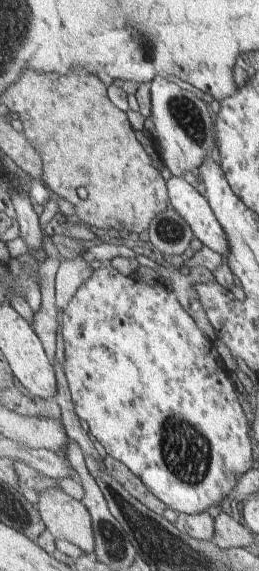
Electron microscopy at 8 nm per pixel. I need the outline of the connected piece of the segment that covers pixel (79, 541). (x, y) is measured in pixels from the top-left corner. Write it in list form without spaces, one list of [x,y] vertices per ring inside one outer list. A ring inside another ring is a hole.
[[[53,487],[40,494],[37,509],[55,537],[79,546],[87,554],[96,552],[94,518],[83,499],[73,499],[73,495]]]

